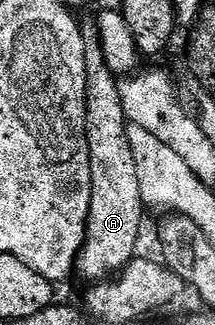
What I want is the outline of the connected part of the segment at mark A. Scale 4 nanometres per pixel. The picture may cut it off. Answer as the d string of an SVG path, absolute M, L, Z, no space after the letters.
M82 22L81 36L85 42L87 69L85 124L91 161L91 209L89 225L85 228L85 243L81 246L76 270L97 281L105 277L108 271L124 272L138 254L137 238L141 235L143 202L135 156L131 141L128 140L130 124L125 118L123 101L119 97L118 76L114 75L113 70L105 63L96 22Z

